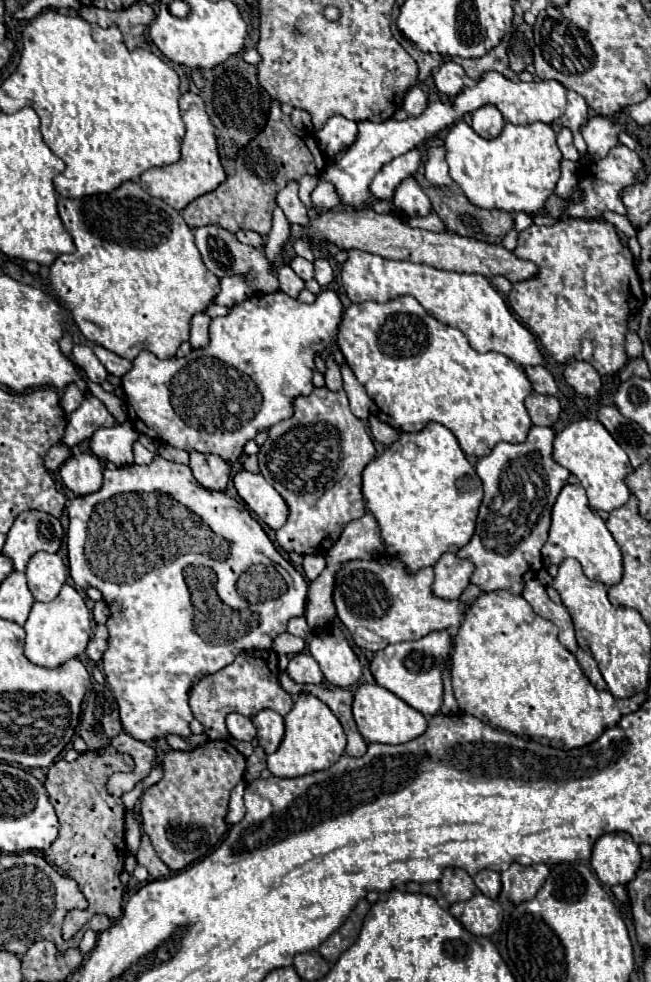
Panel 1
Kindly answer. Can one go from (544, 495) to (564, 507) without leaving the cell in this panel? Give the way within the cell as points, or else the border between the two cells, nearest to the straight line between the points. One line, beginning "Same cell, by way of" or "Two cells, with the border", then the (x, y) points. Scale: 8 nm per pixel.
Two cells, with the border (545, 566), (541, 548), (549, 537), (552, 524), (551, 510), (563, 486), (568, 484)

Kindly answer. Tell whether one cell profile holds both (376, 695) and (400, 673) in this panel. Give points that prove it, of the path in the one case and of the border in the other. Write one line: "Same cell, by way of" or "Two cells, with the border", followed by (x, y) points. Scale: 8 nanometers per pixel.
Two cells, with the border (375, 683), (394, 692), (401, 700), (407, 702), (409, 706), (418, 710), (427, 718)

